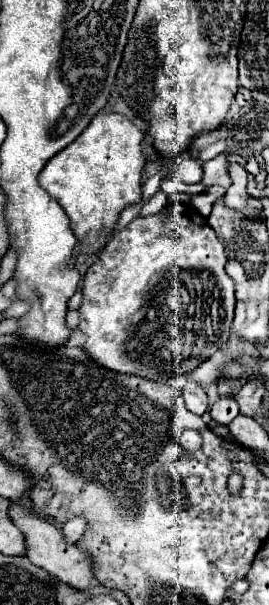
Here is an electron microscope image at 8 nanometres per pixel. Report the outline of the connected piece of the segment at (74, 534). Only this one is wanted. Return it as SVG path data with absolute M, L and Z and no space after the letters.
M74 517L65 524L70 526L70 542L76 543L86 528L86 520L83 517Z

